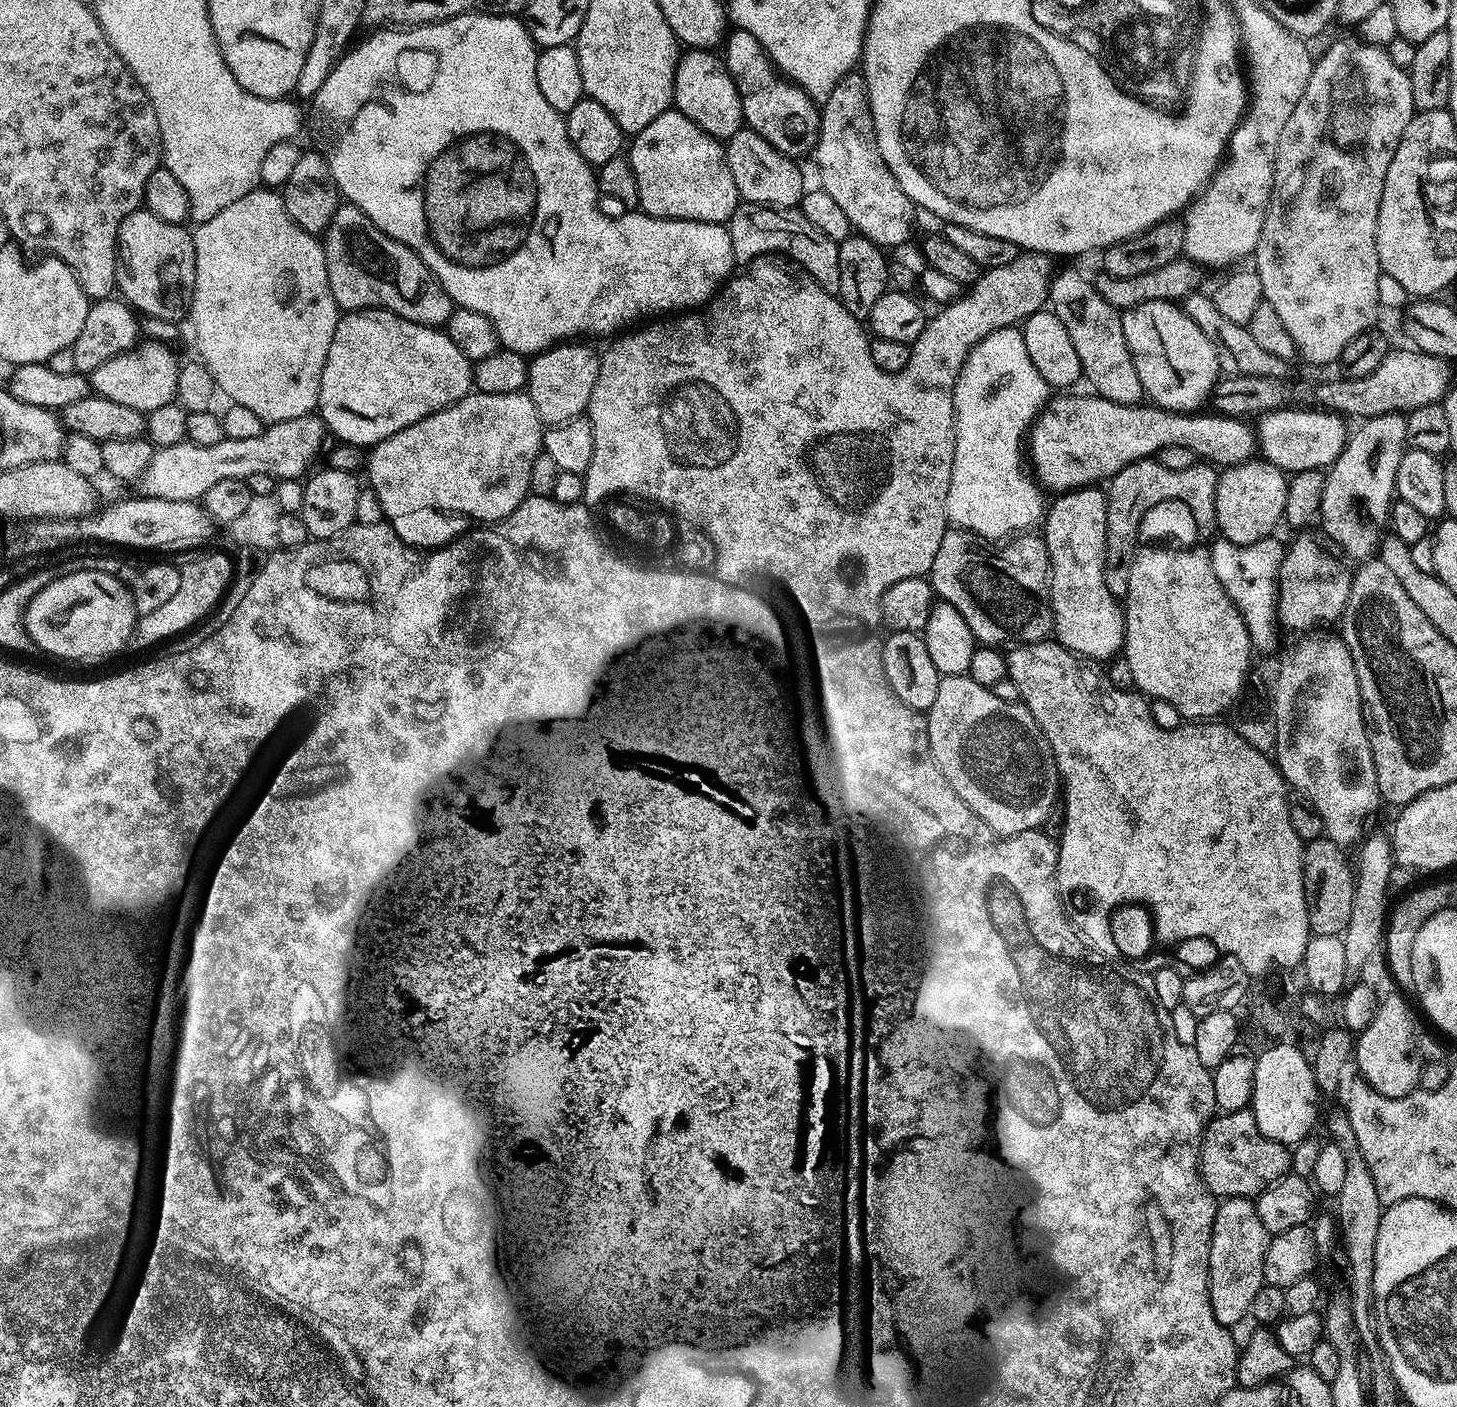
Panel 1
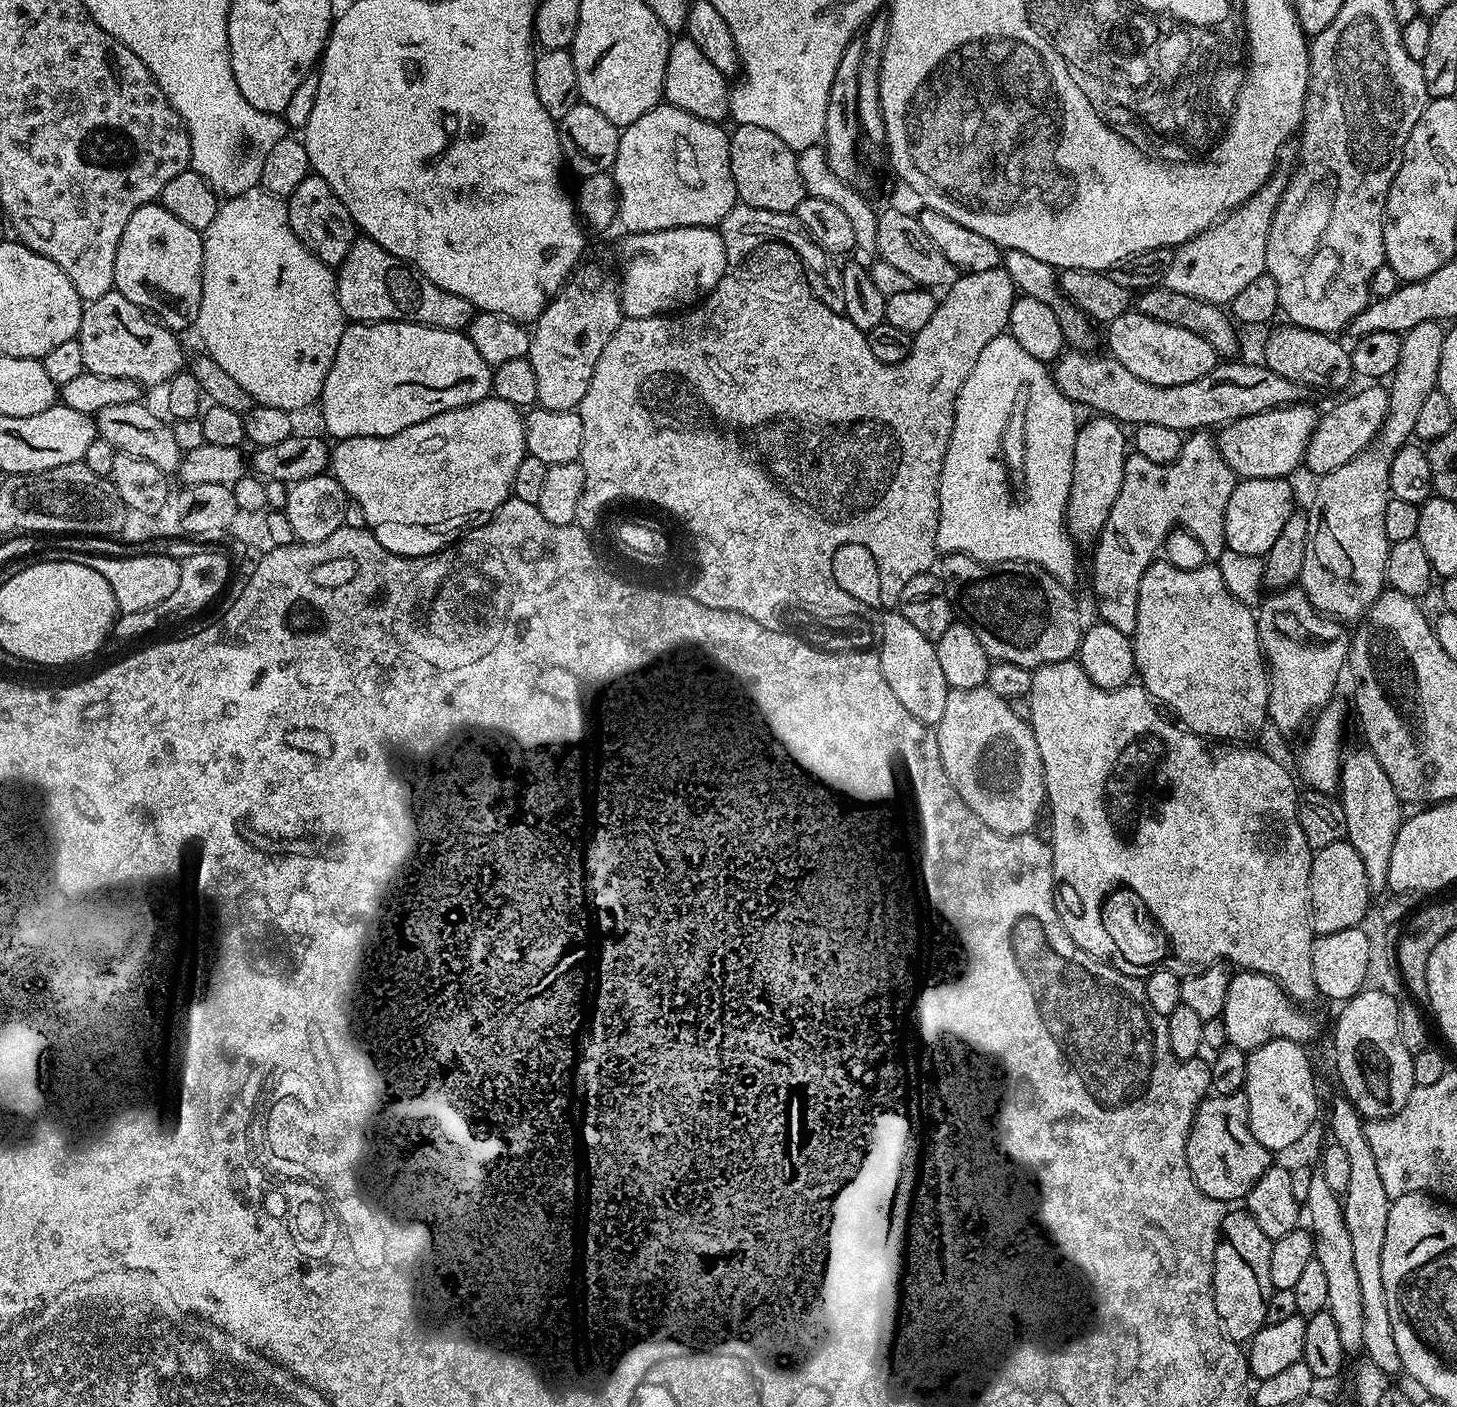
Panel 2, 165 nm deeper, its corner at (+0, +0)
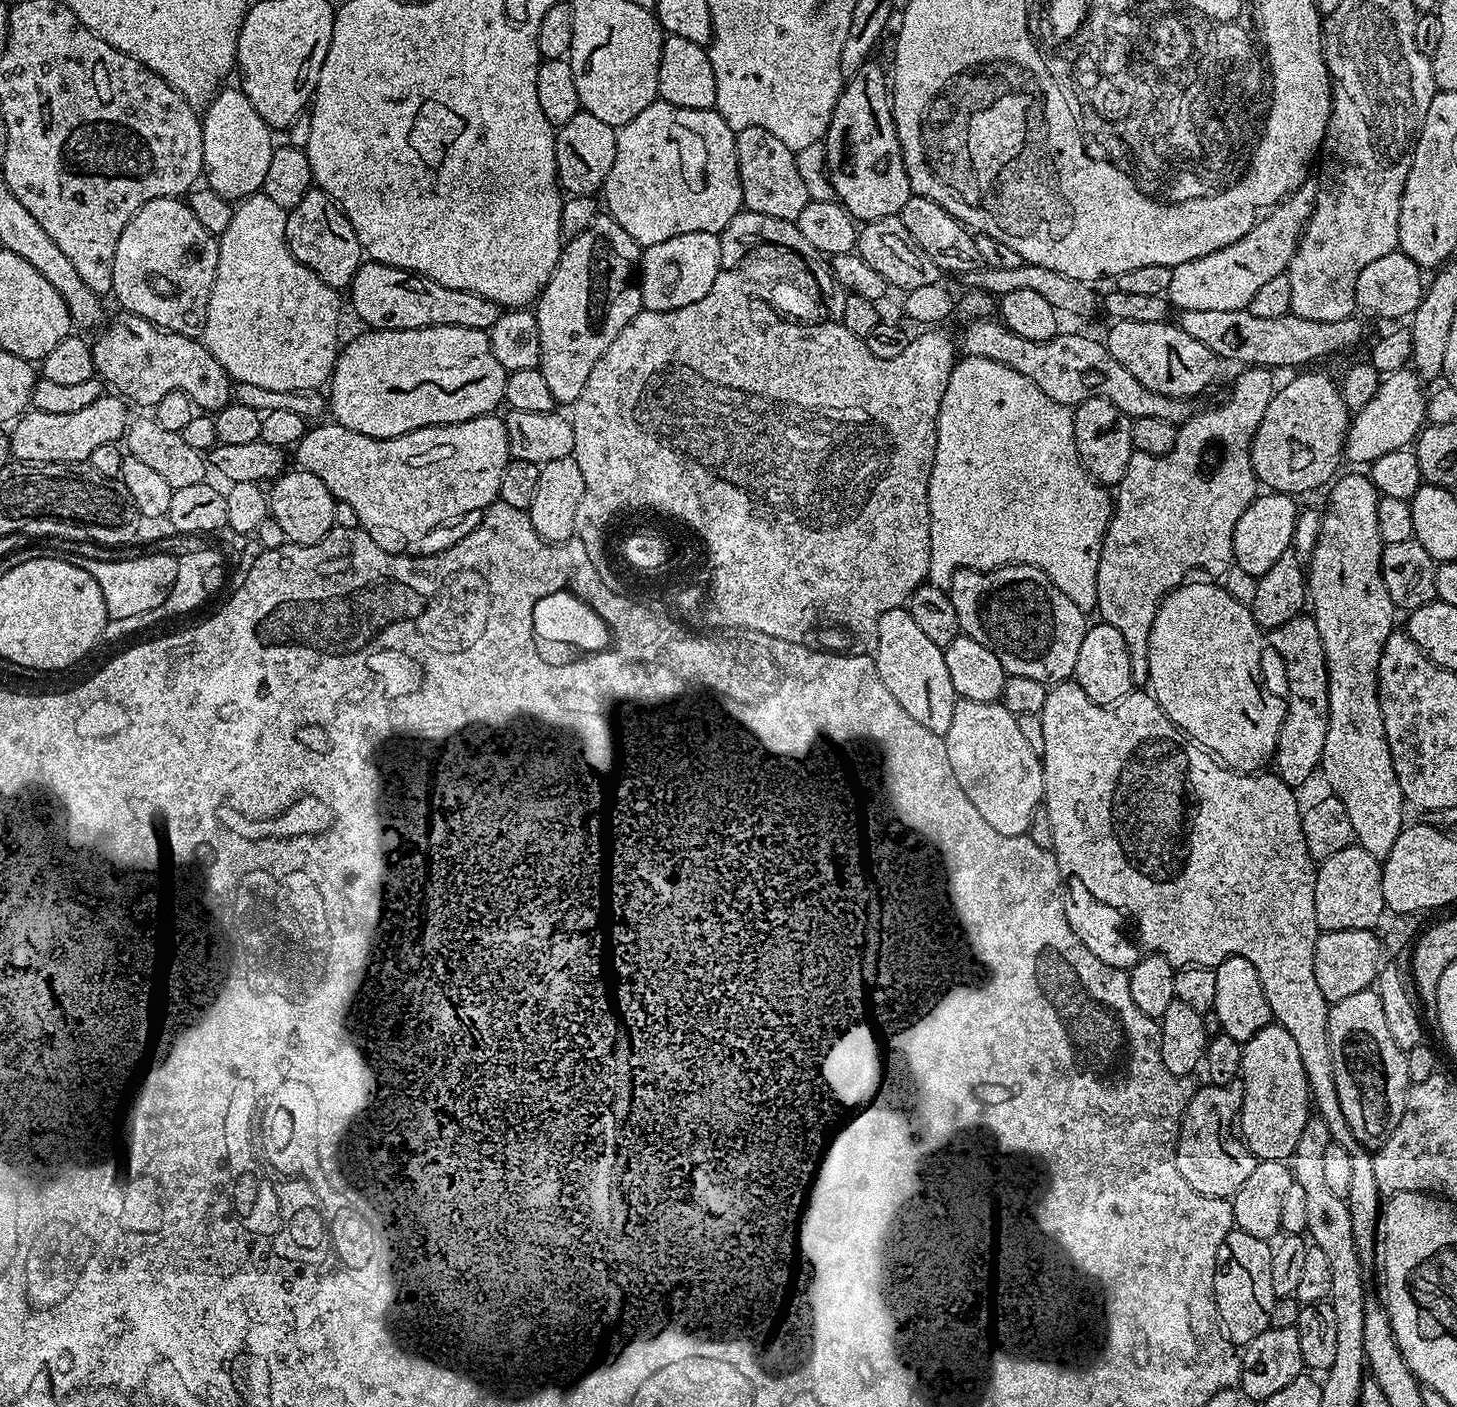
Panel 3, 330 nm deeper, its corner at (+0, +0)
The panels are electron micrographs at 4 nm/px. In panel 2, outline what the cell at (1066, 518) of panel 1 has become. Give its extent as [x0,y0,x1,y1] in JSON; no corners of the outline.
[1064,414,1126,546]

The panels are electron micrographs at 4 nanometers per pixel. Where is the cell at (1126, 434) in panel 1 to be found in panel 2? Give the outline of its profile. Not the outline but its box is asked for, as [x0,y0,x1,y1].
[1215,402,1318,480]

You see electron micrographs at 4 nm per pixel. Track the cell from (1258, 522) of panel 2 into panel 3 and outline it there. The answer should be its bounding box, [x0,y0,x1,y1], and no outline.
[1232,491,1298,577]

